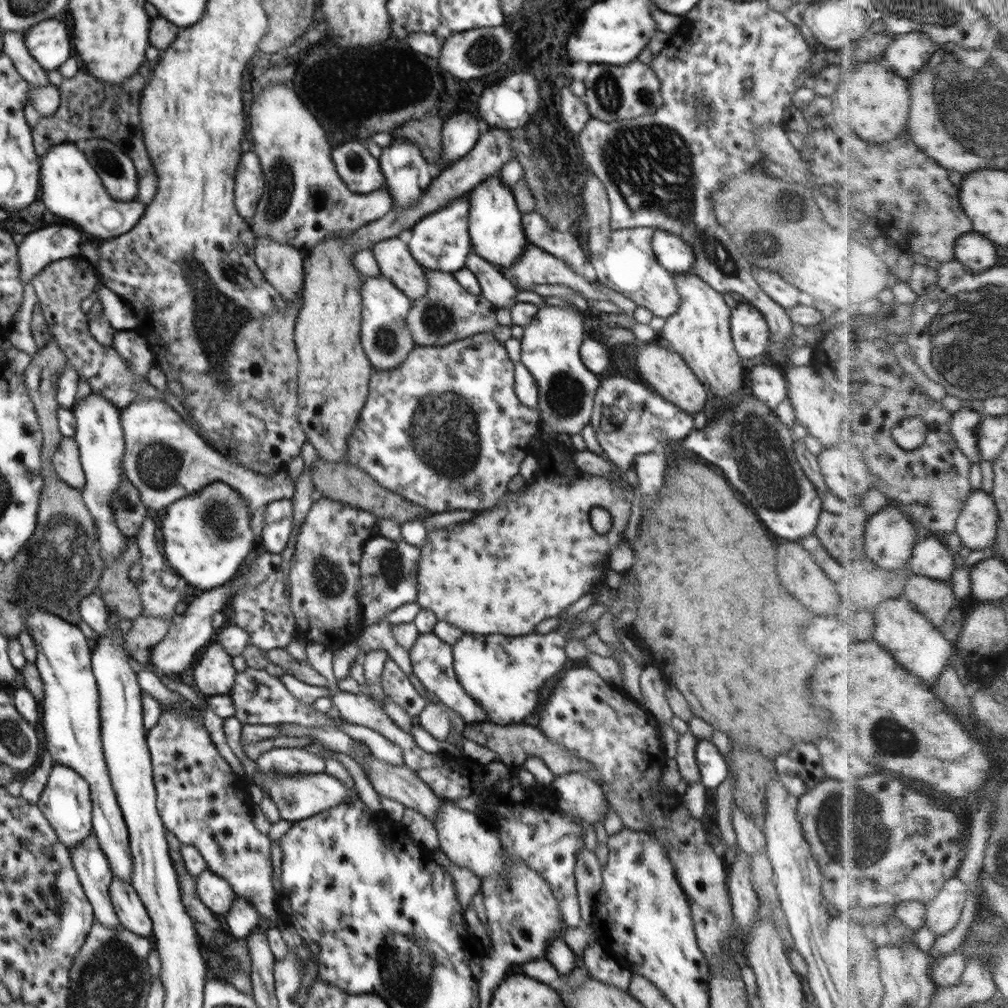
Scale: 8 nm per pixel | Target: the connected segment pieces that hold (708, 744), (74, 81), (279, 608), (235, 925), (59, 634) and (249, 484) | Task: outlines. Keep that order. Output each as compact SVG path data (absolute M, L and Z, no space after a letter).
M698 740L694 756L701 781L706 788L716 788L728 776L728 765L711 740Z
M145 60L139 71L122 84L107 84L92 76L85 67L72 78L64 78L59 86L60 104L50 115L42 116L34 128L32 139L35 152L40 158L46 150L63 143L75 143L90 138L102 139L118 146L134 164L138 178L136 201L150 204L158 189L158 176L144 143L140 126L140 105L144 87L153 75L153 63Z
M258 549L246 562L248 567L252 567L246 586L229 602L232 622L250 636L249 645L254 645L266 652L288 647L296 635L297 623L291 610L291 601L286 598L286 581L280 569L282 564L284 562L280 554Z
M236 898L230 910L224 915L227 930L234 937L245 938L261 921L260 913L246 899Z
M30 610L25 629L32 635L37 649L36 666L44 683L41 724L46 747L55 765L77 771L89 784L91 792L92 830L108 859L113 876L131 883L133 854L130 837L102 751L100 734L99 689L92 672L92 643L77 625L44 610Z
M134 399L121 411L120 425L125 442L124 478L139 490L144 506L151 512L166 508L214 481L224 482L237 490L247 502L252 515L264 504L291 499L294 496L295 481L290 479L288 469L264 476L244 468L241 464L230 462L204 441L176 410L162 399Z

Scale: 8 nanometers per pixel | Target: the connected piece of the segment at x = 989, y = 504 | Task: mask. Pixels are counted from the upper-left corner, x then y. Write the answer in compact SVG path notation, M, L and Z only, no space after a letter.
M983 488L976 489L962 511L957 533L972 550L990 549L998 540L1000 519L1001 514L993 493Z

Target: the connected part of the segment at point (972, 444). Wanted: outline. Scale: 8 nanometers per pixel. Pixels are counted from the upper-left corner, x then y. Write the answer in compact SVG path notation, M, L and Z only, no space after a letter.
M967 406L953 416L953 436L972 461L979 464L982 462L979 430L984 417L985 413Z

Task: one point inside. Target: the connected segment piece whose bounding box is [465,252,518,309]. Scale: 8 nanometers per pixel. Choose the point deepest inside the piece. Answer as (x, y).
(497, 289)

